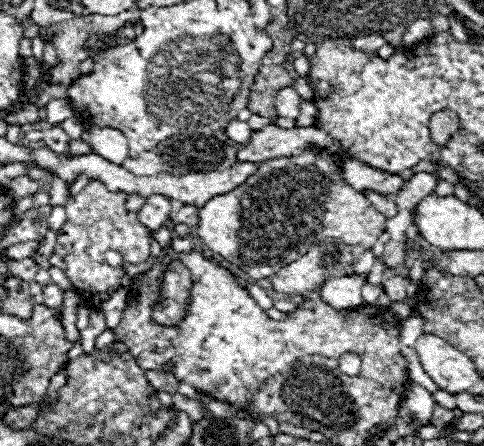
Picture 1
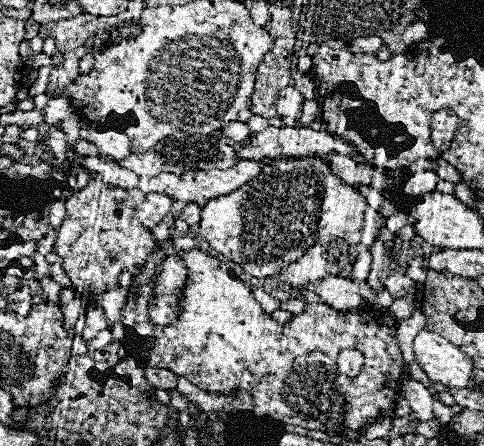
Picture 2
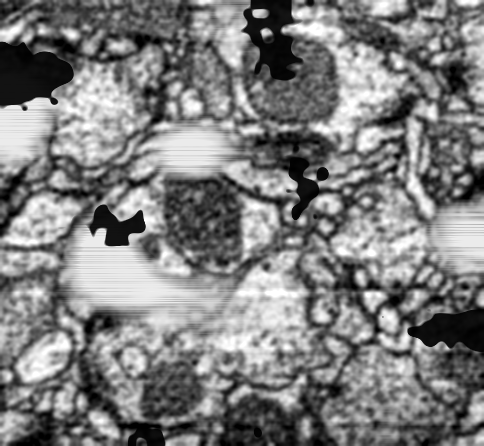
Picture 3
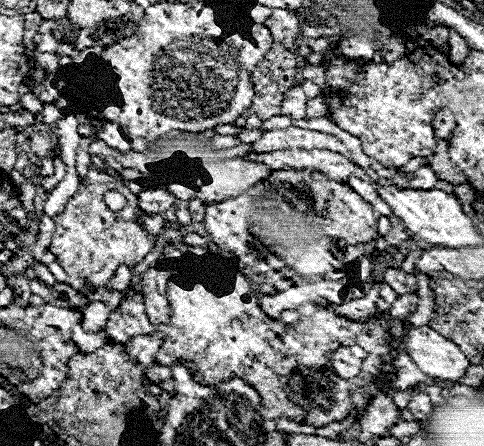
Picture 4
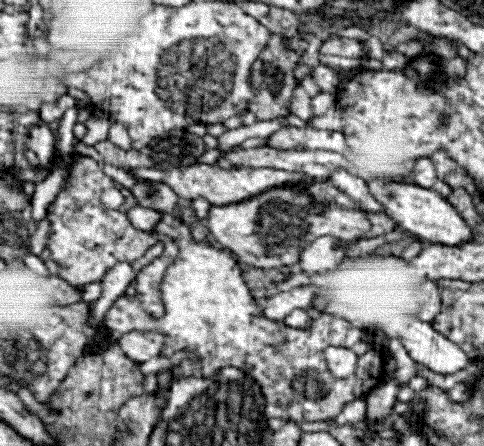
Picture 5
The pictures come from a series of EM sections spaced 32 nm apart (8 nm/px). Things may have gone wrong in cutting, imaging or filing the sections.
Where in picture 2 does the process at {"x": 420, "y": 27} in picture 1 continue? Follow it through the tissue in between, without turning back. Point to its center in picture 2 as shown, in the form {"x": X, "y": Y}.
{"x": 416, "y": 33}

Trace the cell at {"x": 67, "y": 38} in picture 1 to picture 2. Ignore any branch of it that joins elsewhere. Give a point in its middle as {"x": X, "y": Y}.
{"x": 84, "y": 35}

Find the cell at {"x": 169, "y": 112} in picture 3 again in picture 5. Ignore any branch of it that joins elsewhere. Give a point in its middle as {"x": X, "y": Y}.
{"x": 322, "y": 103}

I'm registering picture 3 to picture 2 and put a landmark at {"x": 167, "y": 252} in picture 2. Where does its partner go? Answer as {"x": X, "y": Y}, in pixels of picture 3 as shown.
{"x": 316, "y": 252}

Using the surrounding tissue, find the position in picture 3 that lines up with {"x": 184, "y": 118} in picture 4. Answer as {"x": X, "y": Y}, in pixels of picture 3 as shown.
{"x": 299, "y": 118}

